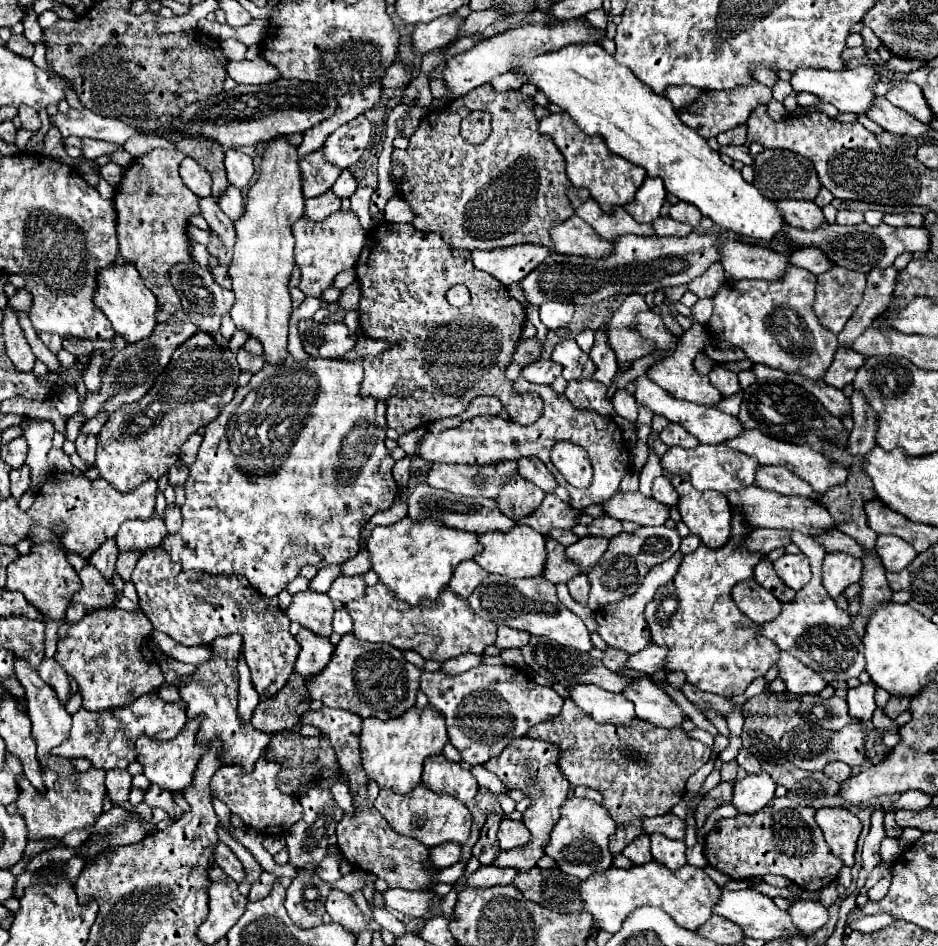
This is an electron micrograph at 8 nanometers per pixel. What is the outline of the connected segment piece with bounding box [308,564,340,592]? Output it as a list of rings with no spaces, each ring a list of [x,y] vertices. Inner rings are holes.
[[[332,564],[328,568],[322,568],[318,570],[318,574],[314,576],[314,580],[310,580],[310,586],[308,590],[312,592],[328,592],[330,584],[334,582],[334,578],[340,574],[340,566],[338,564]]]

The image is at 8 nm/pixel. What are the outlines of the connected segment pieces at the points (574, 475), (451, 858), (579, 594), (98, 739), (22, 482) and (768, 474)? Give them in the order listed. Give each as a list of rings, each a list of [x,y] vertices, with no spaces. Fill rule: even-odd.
[[[562,440],[552,448],[552,464],[574,488],[588,488],[592,484],[592,464],[588,454],[578,444]]]
[[[440,844],[430,848],[428,860],[432,864],[432,868],[442,870],[446,866],[452,866],[460,860],[460,844]]]
[[[584,574],[574,576],[574,578],[568,582],[568,590],[570,590],[570,596],[572,596],[576,602],[586,604],[586,600],[588,600],[588,592],[590,592],[588,576],[584,576]]]
[[[156,692],[140,696],[130,706],[112,708],[108,712],[88,712],[80,708],[76,714],[72,714],[72,730],[68,734],[68,740],[52,748],[52,754],[68,760],[86,758],[94,764],[94,768],[100,770],[114,770],[114,768],[122,770],[130,762],[134,762],[136,758],[134,746],[140,736],[148,736],[156,742],[166,742],[180,734],[184,722],[186,722],[186,704],[162,702]]]
[[[22,466],[20,470],[12,470],[12,472],[10,472],[10,482],[12,482],[12,498],[18,500],[18,498],[26,492],[26,488],[28,488],[28,484],[30,484],[28,466]]]
[[[760,466],[756,468],[756,486],[764,490],[774,490],[780,494],[798,494],[806,498],[820,498],[808,482],[796,478],[788,468],[784,466]]]

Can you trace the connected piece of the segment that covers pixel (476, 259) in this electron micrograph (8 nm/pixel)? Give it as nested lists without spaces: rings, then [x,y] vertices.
[[[520,244],[496,250],[474,250],[472,262],[478,270],[492,274],[504,286],[522,280],[532,268],[536,268],[546,256],[550,254],[548,248],[540,244]]]

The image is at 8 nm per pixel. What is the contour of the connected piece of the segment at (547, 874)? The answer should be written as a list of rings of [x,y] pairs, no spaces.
[[[534,866],[528,872],[520,872],[512,884],[524,894],[524,898],[544,908],[550,908],[562,914],[582,910],[580,892],[578,892],[580,880],[574,876],[562,874],[558,868],[542,870]]]

